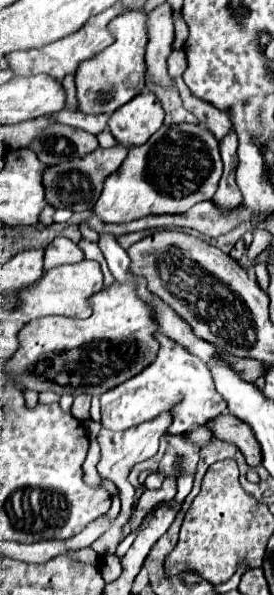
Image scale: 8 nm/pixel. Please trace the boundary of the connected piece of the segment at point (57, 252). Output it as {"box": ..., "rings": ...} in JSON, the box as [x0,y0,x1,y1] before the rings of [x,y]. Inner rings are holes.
{"box":[45,237,85,271],"rings":[[[57,237],[45,247],[45,271],[57,265],[65,265],[65,263],[79,263],[83,259],[85,257],[79,245],[67,237]]]}

